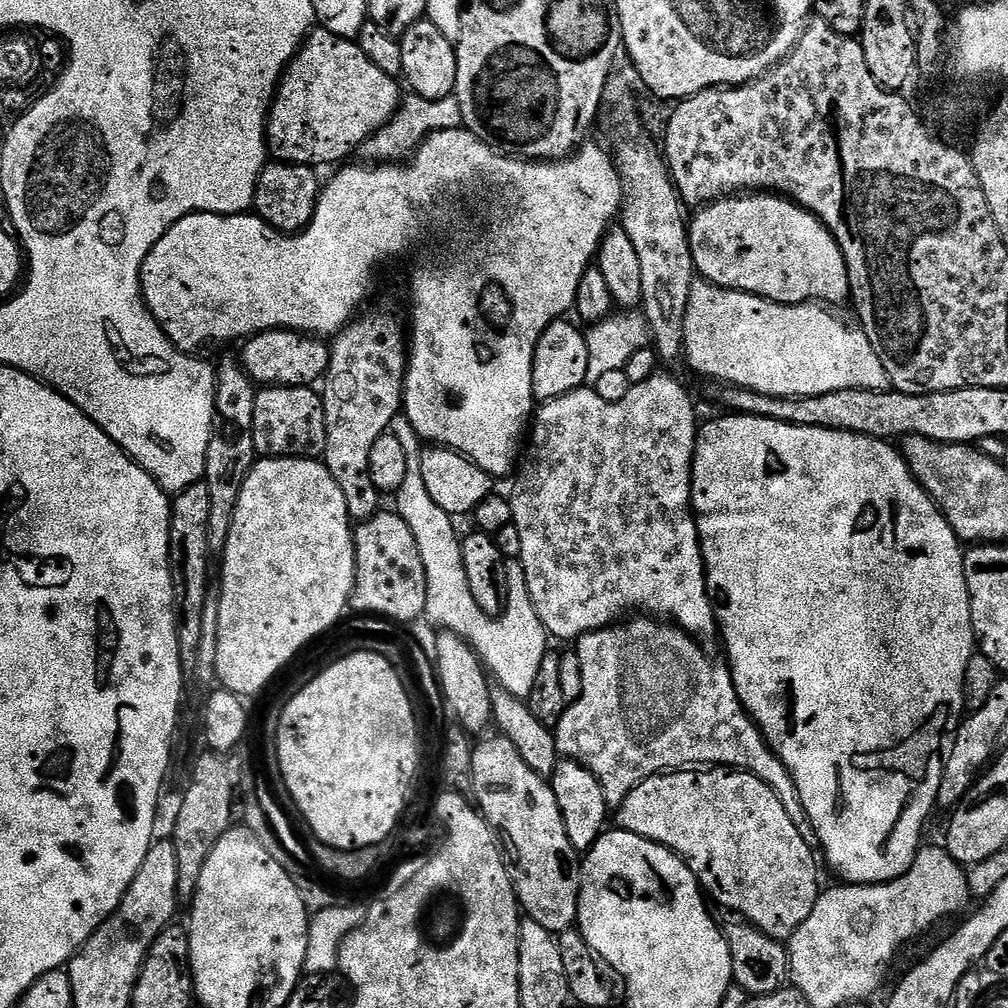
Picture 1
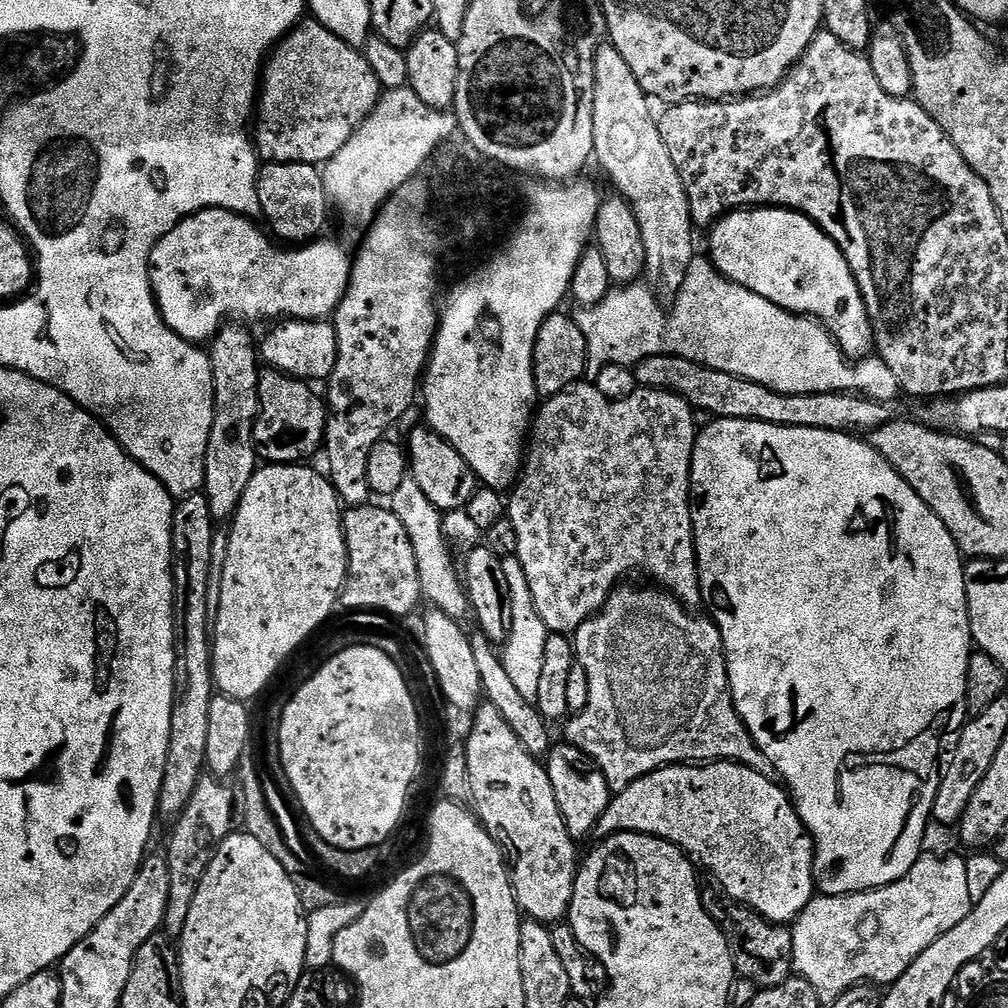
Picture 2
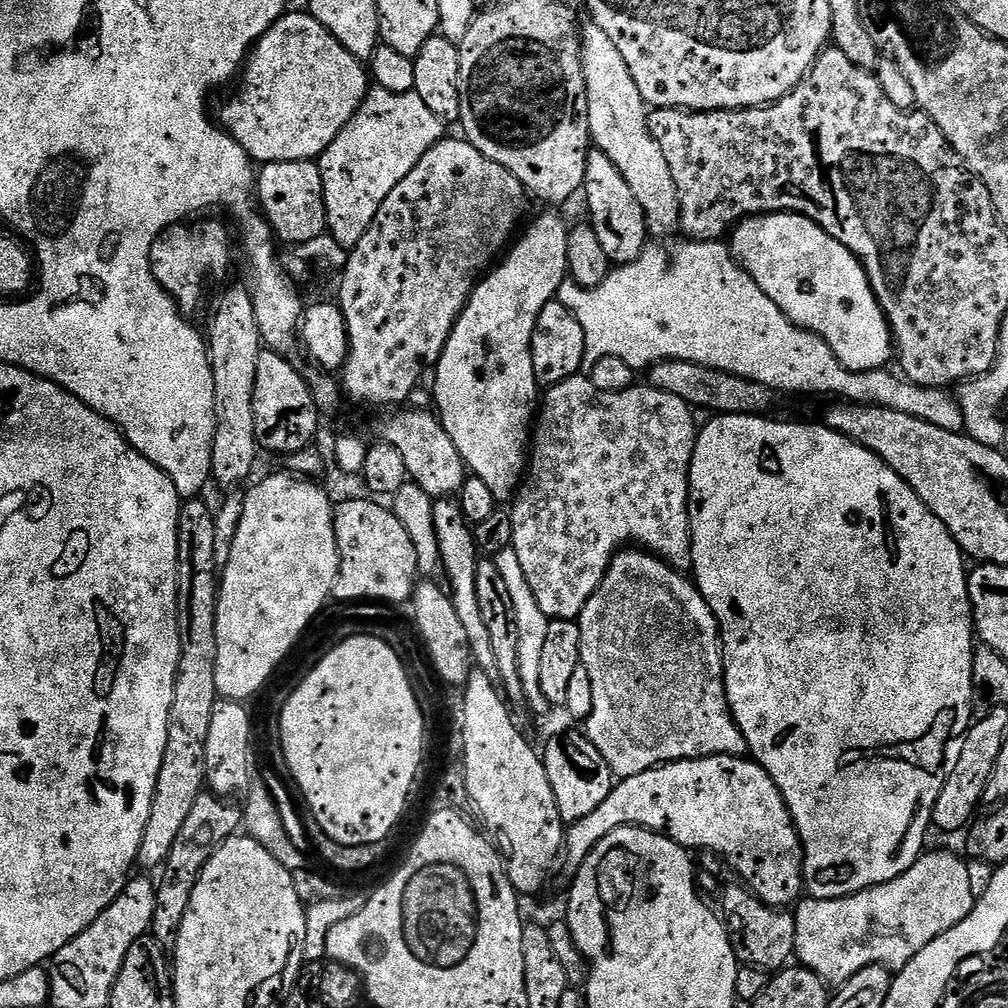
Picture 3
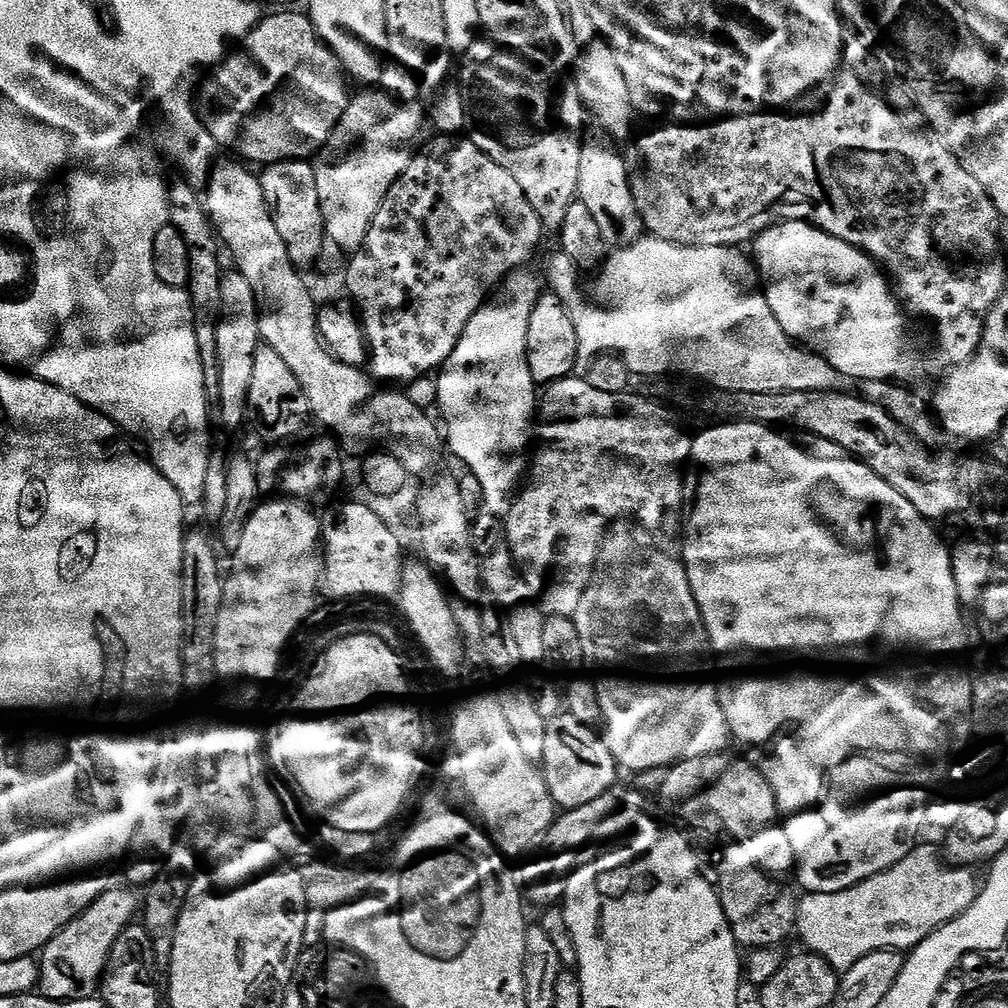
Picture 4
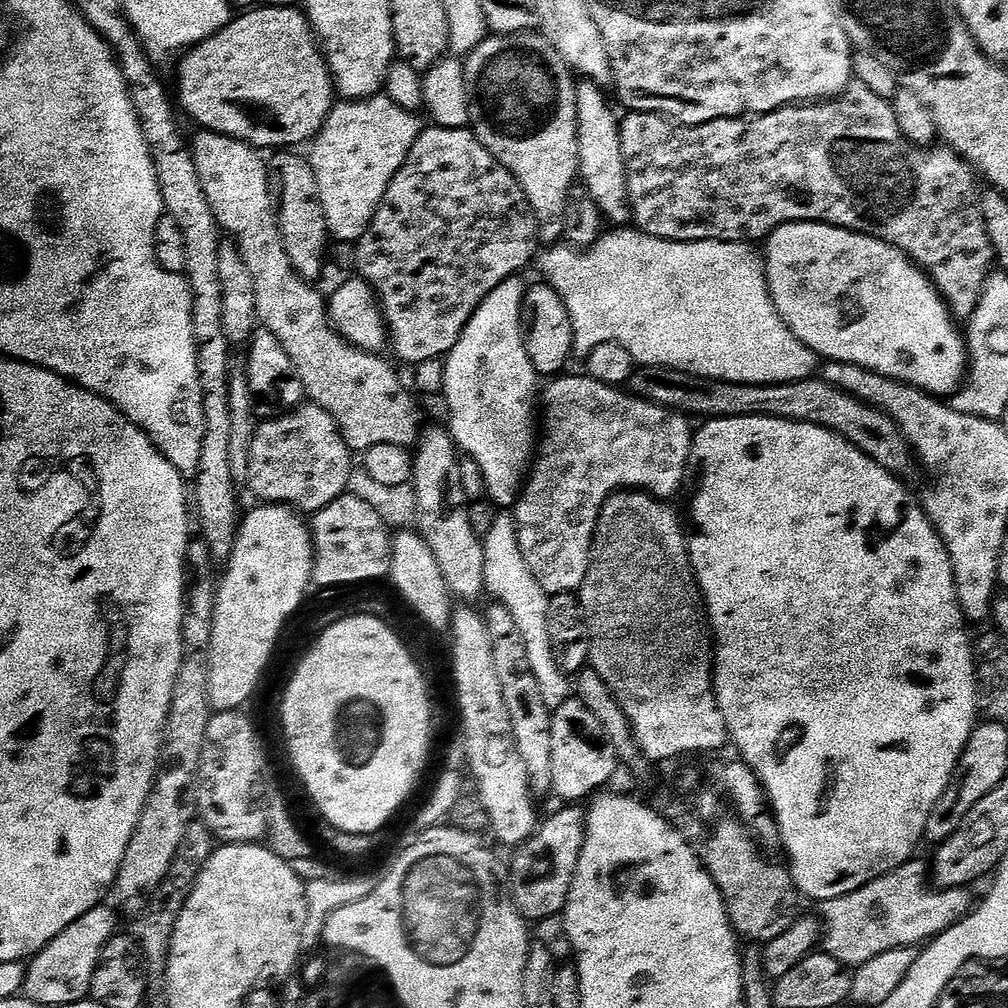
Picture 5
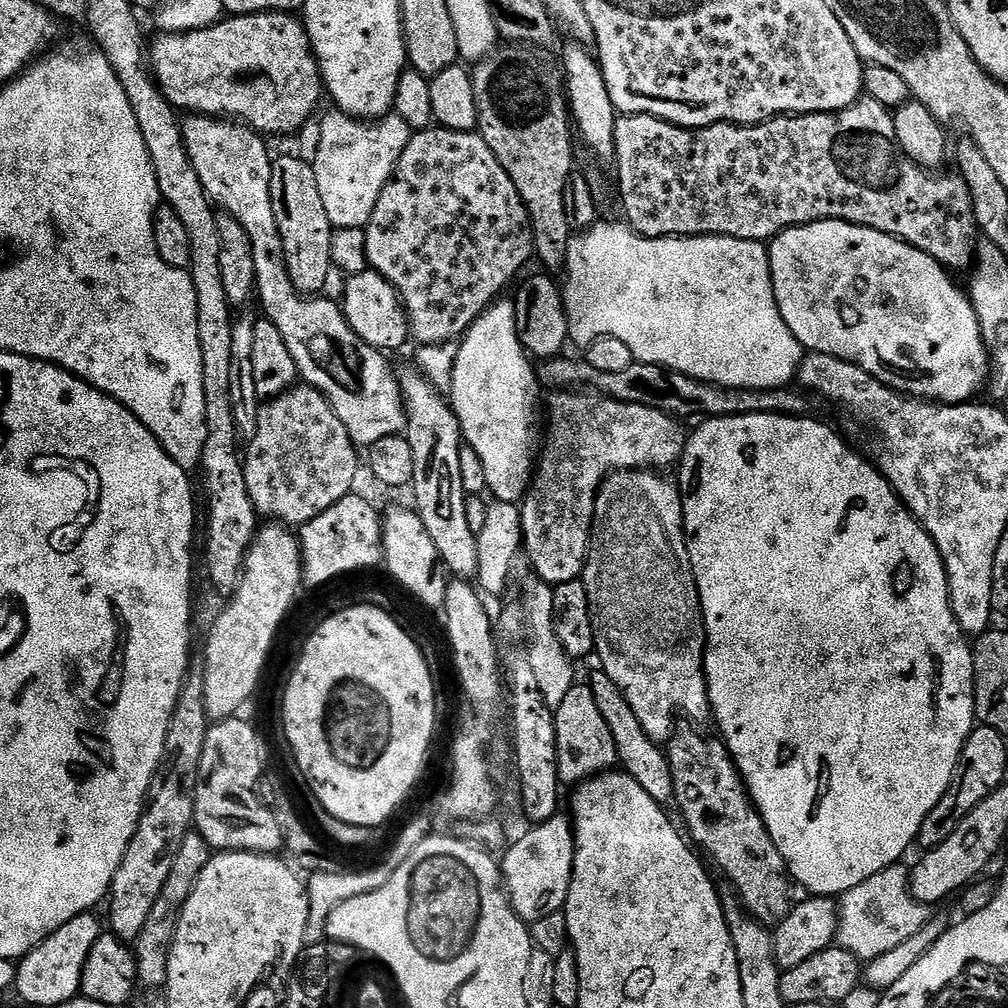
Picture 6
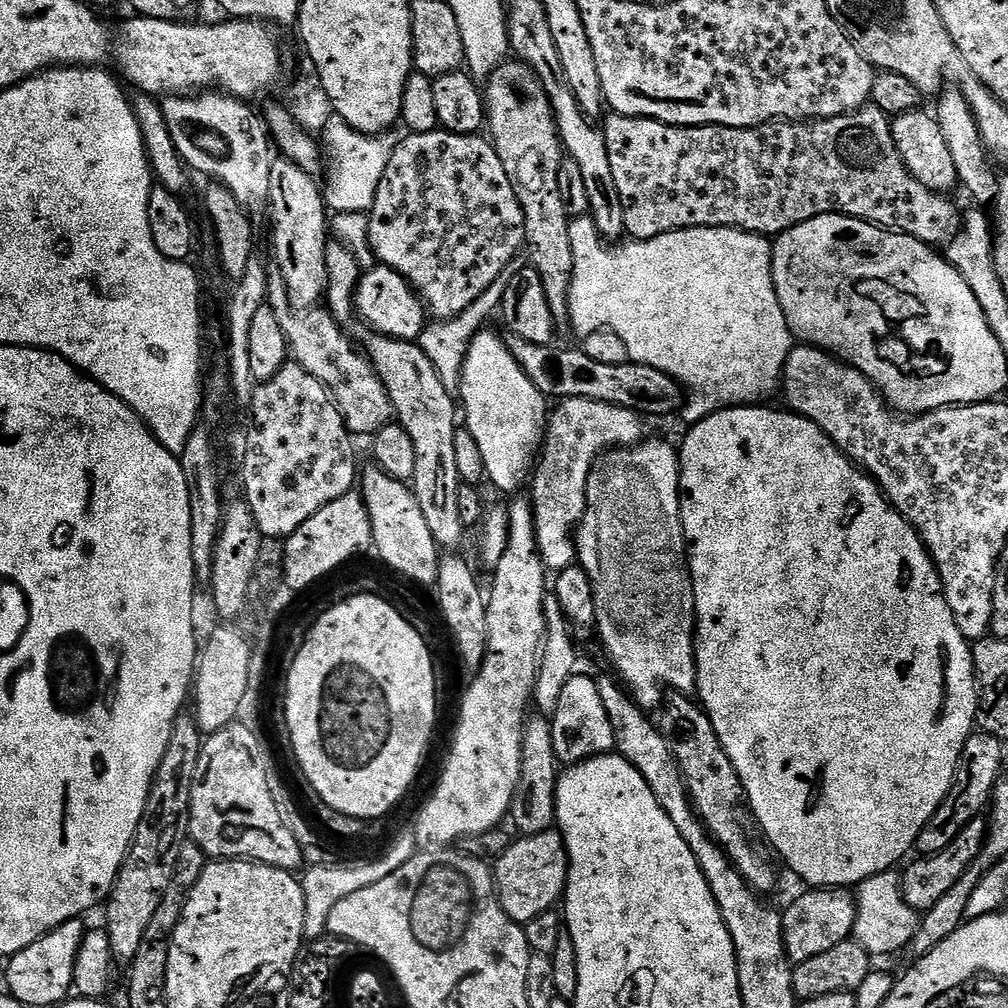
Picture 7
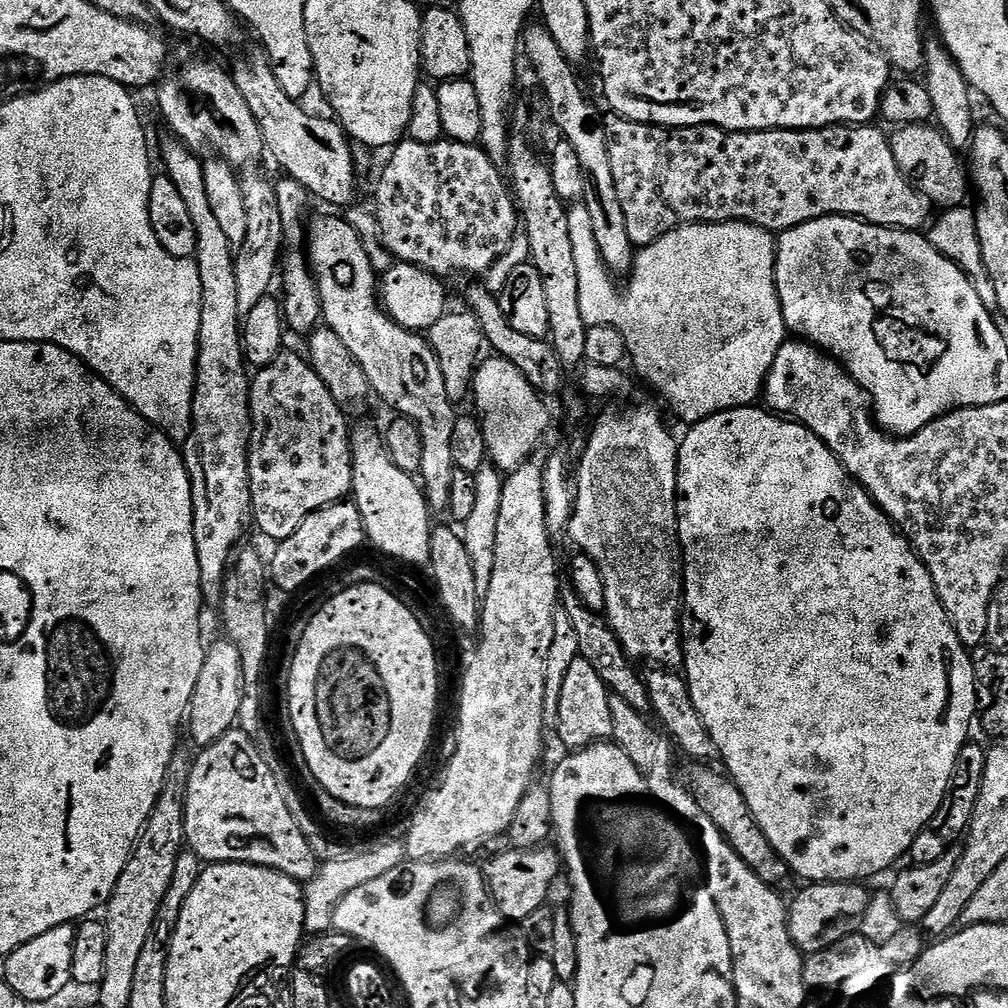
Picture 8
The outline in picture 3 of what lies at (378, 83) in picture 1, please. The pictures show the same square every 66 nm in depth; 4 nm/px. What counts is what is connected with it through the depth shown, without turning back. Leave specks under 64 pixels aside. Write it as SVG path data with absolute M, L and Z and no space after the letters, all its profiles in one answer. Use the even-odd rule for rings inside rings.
M288 10L252 47L248 59L242 65L239 84L236 97L225 102L218 120L224 131L235 138L242 150L246 150L249 160L263 166L274 162L319 158L341 134L343 127L354 118L355 112L367 98L370 72L358 57L350 54L350 50L338 42L338 38L334 38L334 34L330 34L326 26L322 26L322 22L313 18L311 12Z

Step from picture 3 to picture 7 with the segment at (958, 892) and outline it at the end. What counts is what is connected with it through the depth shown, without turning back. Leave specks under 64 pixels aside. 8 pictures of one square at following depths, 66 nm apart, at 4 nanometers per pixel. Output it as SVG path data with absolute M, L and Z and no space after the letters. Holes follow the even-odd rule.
M895 871L879 872L859 885L856 897L854 939L873 957L888 956L913 941L918 931L918 913L900 893L900 876Z

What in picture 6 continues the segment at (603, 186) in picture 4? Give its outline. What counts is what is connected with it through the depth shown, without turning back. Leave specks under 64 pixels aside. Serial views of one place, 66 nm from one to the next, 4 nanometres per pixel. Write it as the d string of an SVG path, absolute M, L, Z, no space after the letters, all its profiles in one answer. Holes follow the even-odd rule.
M579 42L569 43L562 60L564 91L568 94L568 111L575 131L600 156L611 157L614 146L614 126L618 115L616 107L610 102L610 90L606 90L606 78L600 68L599 59ZM589 52L589 54L588 54Z

